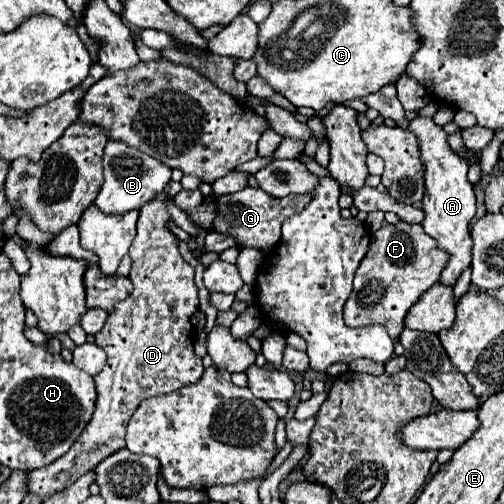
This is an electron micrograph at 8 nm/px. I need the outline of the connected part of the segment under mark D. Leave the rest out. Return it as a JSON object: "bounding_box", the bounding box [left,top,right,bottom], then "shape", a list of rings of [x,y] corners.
{"bounding_box":[28,202,204,500],"shape":[[[152,202],[152,206],[140,210],[138,234],[128,252],[132,258],[130,280],[134,290],[108,314],[104,328],[94,336],[96,344],[108,354],[104,370],[94,376],[98,392],[96,410],[80,438],[62,458],[46,468],[28,472],[28,492],[42,500],[66,490],[104,458],[126,448],[126,426],[142,400],[196,384],[204,372],[202,360],[192,350],[194,330],[190,318],[198,310],[194,268],[182,258],[174,234],[166,228],[168,220],[170,214],[160,202]]]}

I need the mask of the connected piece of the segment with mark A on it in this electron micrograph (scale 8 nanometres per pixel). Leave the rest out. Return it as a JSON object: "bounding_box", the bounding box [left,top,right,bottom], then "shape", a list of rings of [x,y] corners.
{"bounding_box":[410,118,476,286],"shape":[[[432,118],[410,120],[410,132],[414,132],[414,136],[418,138],[420,160],[424,164],[426,194],[422,198],[422,204],[426,216],[422,226],[424,232],[434,240],[438,240],[438,246],[450,254],[448,266],[444,268],[440,282],[454,286],[460,272],[466,266],[470,266],[470,258],[472,258],[472,238],[468,232],[468,224],[476,216],[476,194],[472,184],[468,182],[468,162],[450,148],[448,134]]]}

